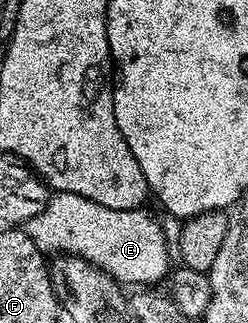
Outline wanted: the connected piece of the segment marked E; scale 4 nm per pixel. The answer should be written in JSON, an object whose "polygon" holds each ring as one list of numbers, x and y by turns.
{"polygon":[[58,192,47,202,45,209,25,224,28,237,47,255,75,255,97,265,114,277,121,285,147,287,168,276,169,249,162,227,146,212,144,208,137,210,109,209,95,201,89,201,79,194]]}

